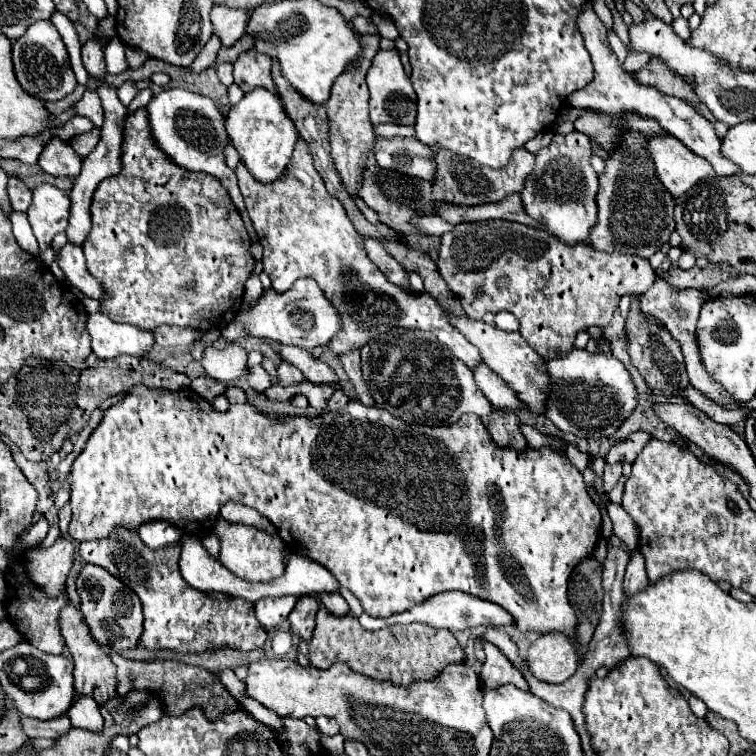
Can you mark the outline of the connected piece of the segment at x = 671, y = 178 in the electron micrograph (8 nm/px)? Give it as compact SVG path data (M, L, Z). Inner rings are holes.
M651 136L647 138L645 150L653 160L657 180L661 180L673 198L683 196L699 180L715 176L709 162L689 152L673 136Z

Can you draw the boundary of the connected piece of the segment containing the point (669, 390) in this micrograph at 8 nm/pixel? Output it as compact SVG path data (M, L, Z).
M631 296L631 310L629 310L629 316L627 316L627 342L629 342L627 352L631 356L631 362L655 394L683 396L683 390L689 384L689 378L687 378L687 372L685 372L681 348L663 326L645 318L639 304L641 304L639 296Z

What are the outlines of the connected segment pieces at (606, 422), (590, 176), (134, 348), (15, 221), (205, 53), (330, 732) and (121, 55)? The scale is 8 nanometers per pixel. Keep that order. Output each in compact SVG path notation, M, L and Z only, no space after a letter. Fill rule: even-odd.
M573 348L569 352L555 352L553 358L545 360L547 366L547 376L551 380L551 388L547 390L547 402L545 402L545 416L561 430L561 432L571 432L579 438L607 438L611 434L615 434L615 430L621 426L621 422L633 412L633 408L637 406L637 392L635 386L631 382L629 372L625 370L625 366L613 358L611 354L601 354L601 352L587 352L587 350L579 350Z
M571 132L567 136L553 136L553 142L535 156L535 170L527 178L523 206L527 214L545 224L545 228L567 244L585 242L589 228L597 220L595 196L599 192L599 178L591 168L591 142L587 136Z
M89 314L87 320L87 332L91 338L91 352L99 358L115 358L119 354L131 354L131 356L143 356L153 346L153 334L147 330L141 330L131 324L117 324L105 314Z
M13 210L9 218L11 218L11 224L13 224L13 234L15 234L17 244L19 244L25 252L29 252L29 254L33 254L33 256L39 256L39 246L37 246L37 240L35 240L35 236L33 236L33 232L31 232L29 222L27 222L27 214Z
M212 35L211 40L209 40L209 42L205 44L205 48L201 50L201 54L197 56L195 64L191 64L189 68L191 68L193 72L203 72L205 68L209 68L209 66L215 62L215 56L217 56L219 48L221 48L221 40L217 40L217 36Z
M319 716L317 718L317 728L321 730L321 734L327 734L327 736L335 736L339 734L339 726L333 718L327 718L327 716Z
M117 36L105 48L105 62L107 62L109 74L121 74L129 68L127 58L125 58L125 46Z

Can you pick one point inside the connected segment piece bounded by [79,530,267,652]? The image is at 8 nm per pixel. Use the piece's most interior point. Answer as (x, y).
(178, 618)

